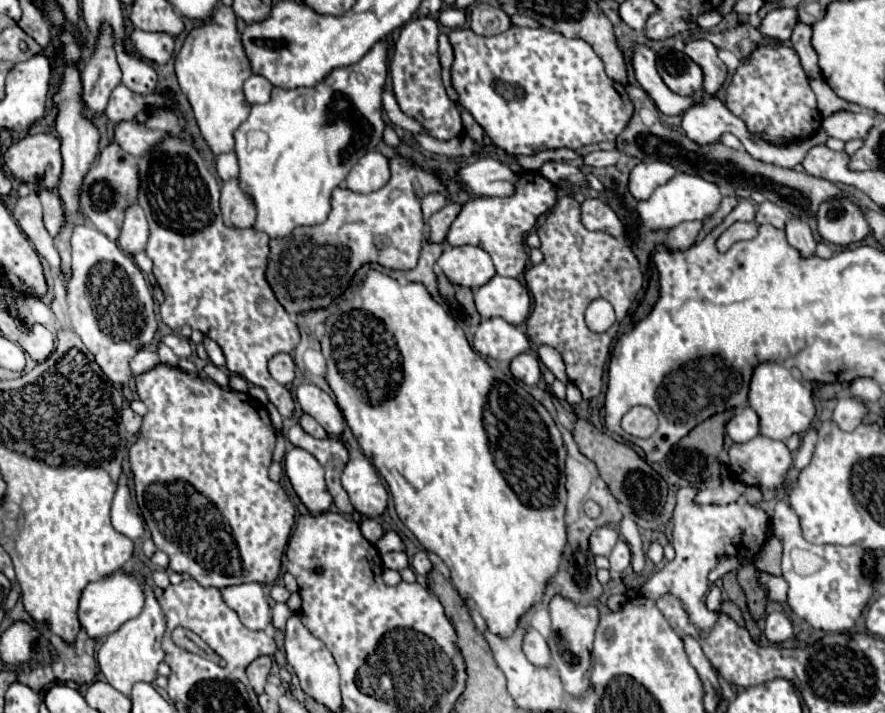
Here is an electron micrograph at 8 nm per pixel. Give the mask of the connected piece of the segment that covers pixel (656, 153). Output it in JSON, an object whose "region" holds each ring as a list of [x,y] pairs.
{"region":[[[626,86],[632,104],[634,104],[634,116],[628,124],[628,128],[616,138],[616,148],[628,156],[634,156],[638,160],[662,160],[672,164],[678,172],[686,174],[696,174],[702,176],[714,184],[718,184],[724,192],[730,192],[732,188],[750,188],[762,192],[770,202],[782,206],[786,212],[800,216],[800,218],[810,218],[818,212],[820,202],[826,202],[830,198],[840,196],[840,190],[822,178],[814,178],[806,172],[796,172],[796,170],[786,170],[778,168],[774,164],[766,164],[760,160],[754,160],[746,150],[734,150],[728,148],[720,142],[716,144],[696,144],[694,140],[688,140],[684,132],[680,130],[670,130],[664,126],[654,110],[652,98],[640,88],[640,86]]]}

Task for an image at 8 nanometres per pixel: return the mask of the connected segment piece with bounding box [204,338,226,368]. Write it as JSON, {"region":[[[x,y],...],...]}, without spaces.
{"region":[[[204,338],[204,346],[206,346],[206,352],[208,352],[208,356],[210,356],[210,362],[222,368],[222,366],[226,364],[222,348],[220,348],[220,346],[218,346],[218,344],[216,344],[212,338]]]}

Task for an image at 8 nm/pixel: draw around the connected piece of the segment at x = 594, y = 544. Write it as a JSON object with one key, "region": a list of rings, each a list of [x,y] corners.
{"region":[[[600,526],[596,528],[596,532],[592,532],[590,536],[590,550],[594,554],[600,554],[600,556],[608,556],[614,548],[614,544],[618,542],[618,532],[614,528],[608,528],[608,526]]]}

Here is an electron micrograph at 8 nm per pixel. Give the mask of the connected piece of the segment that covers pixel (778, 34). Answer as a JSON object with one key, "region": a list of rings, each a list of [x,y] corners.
{"region":[[[774,8],[766,14],[766,18],[762,20],[762,34],[780,42],[790,40],[792,36],[792,28],[798,24],[798,12],[796,8]]]}

